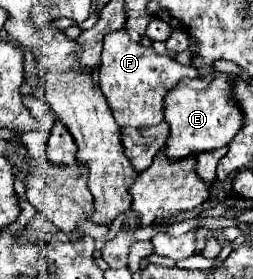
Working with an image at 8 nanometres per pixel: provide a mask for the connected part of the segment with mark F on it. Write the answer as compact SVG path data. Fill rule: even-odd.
M124 29L104 37L100 89L120 127L150 127L162 123L164 97L182 77L198 77L198 71L192 65L160 57L151 46L145 47L132 41Z

